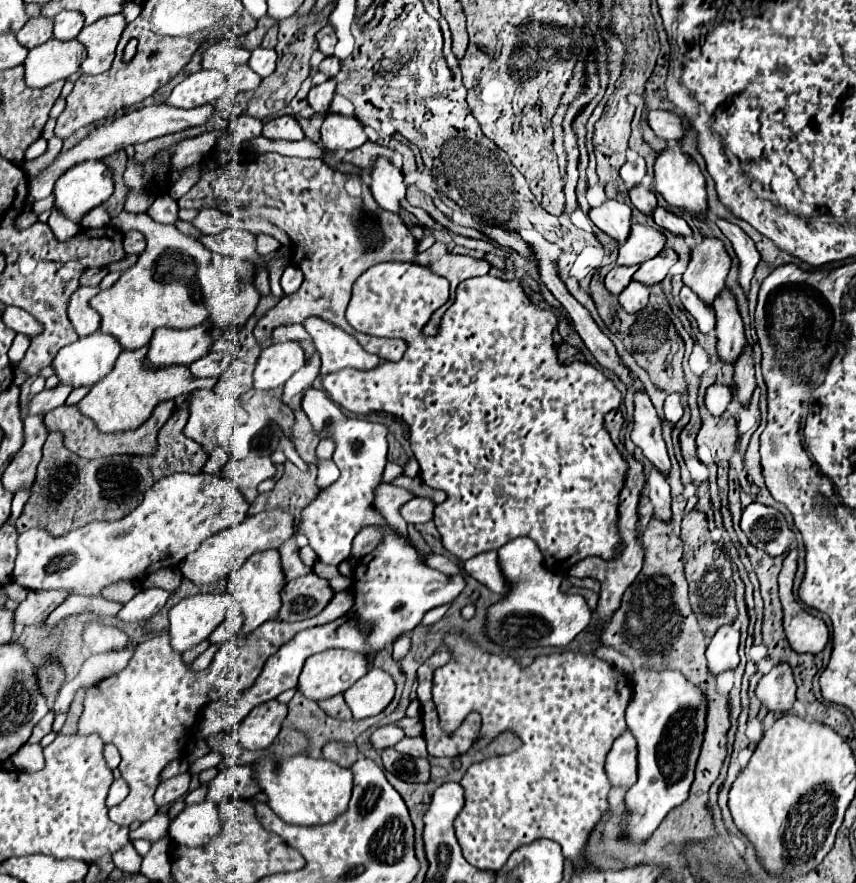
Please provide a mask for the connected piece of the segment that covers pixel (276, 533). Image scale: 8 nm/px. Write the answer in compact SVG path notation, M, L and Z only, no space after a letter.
M280 509L260 511L252 517L248 515L236 527L228 527L204 539L204 543L200 543L200 547L180 563L180 571L194 583L216 583L218 579L224 579L230 571L238 569L250 555L266 549L278 549L292 535L294 535L294 517L288 511Z

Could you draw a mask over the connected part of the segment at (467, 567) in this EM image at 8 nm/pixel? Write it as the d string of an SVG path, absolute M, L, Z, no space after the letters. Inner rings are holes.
M486 551L486 553L480 553L480 555L464 561L464 571L470 577L474 577L476 581L480 581L482 585L486 585L492 593L506 595L510 589L506 577L502 575L502 569L498 565L496 551Z

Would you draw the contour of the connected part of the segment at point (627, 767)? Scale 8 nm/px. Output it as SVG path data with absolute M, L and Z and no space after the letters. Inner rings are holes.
M626 729L612 745L608 757L606 757L606 773L610 777L610 783L632 787L638 777L638 765L636 765L636 737L630 729Z

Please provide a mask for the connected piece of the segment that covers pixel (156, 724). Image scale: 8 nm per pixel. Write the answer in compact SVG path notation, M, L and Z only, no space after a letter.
M344 589L334 595L334 599L328 603L328 609L324 609L318 617L298 623L268 621L262 625L262 629L256 629L252 637L242 639L234 635L218 649L212 663L198 673L194 673L190 665L182 661L182 655L170 647L168 633L162 633L138 644L126 669L88 685L84 711L78 719L78 735L98 733L104 743L116 745L122 755L118 769L130 785L128 797L110 809L110 819L126 827L132 821L144 823L152 819L158 813L152 797L160 783L160 773L170 761L184 755L186 739L190 737L200 711L228 693L242 693L244 689L250 689L268 657L272 657L296 633L336 621L344 617L348 609L352 609L352 591Z

